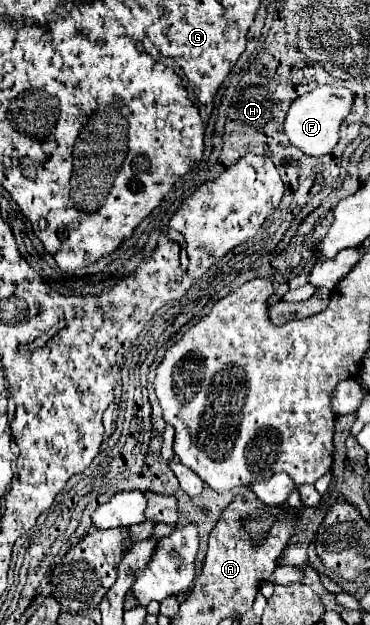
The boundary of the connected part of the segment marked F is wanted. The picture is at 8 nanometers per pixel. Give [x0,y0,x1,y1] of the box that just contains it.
[284,86,352,156]

